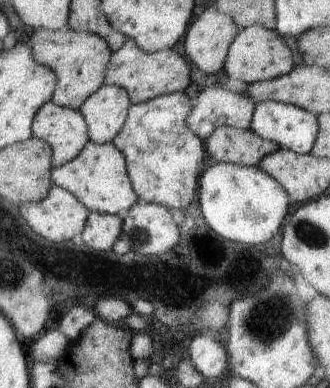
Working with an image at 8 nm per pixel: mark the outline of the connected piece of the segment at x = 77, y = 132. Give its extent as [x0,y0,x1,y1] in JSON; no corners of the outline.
[31,100,89,168]

